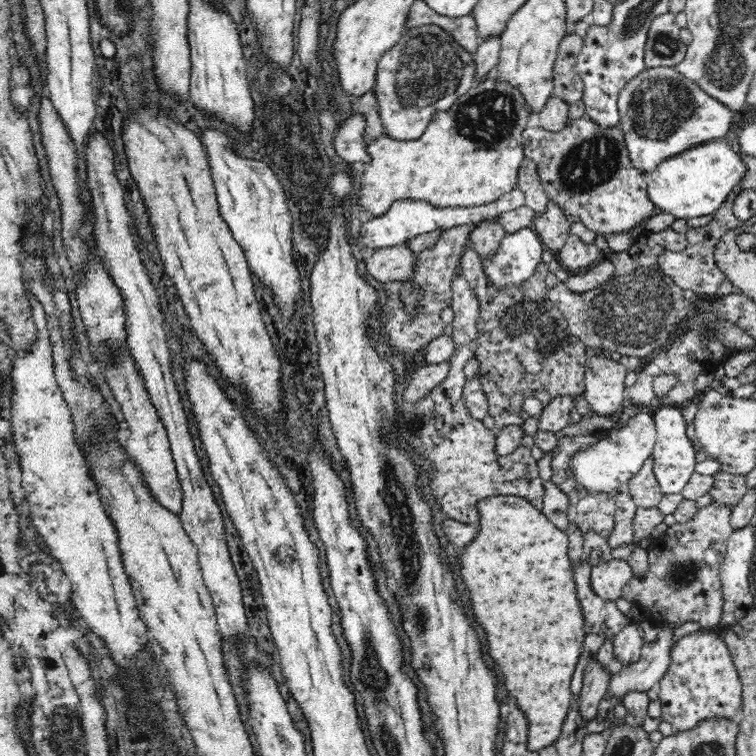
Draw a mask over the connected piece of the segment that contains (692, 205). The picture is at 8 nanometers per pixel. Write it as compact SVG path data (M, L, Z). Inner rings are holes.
M724 137L715 138L667 158L646 175L648 198L676 219L714 214L746 172L745 162Z

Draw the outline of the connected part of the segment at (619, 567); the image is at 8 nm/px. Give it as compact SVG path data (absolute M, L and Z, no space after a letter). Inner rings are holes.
M611 559L591 568L590 586L598 597L614 602L622 597L624 587L632 575L628 561Z

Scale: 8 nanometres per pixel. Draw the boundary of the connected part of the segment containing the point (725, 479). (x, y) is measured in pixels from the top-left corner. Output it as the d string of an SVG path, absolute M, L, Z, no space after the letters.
M723 471L714 474L714 484L708 490L713 502L718 506L736 506L749 490L745 478L744 475L732 475Z

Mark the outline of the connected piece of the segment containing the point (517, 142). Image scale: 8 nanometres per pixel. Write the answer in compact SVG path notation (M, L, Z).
M488 78L486 82L480 82L480 84L478 84L476 88L472 88L468 94L464 94L464 96L454 102L448 110L434 114L426 131L423 132L418 140L396 140L386 134L382 134L367 145L370 162L364 163L365 171L361 179L360 204L362 208L368 210L374 217L390 210L390 206L398 200L423 200L424 202L429 202L432 206L442 207L480 206L498 200L503 194L517 188L517 170L520 168L522 160L525 159L522 133L526 130L531 115L532 113L530 113L524 95L522 95L517 88L510 88L508 84L494 84L494 80Z

